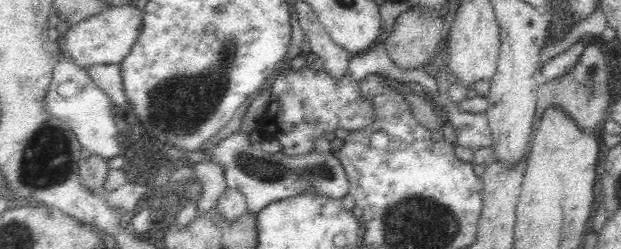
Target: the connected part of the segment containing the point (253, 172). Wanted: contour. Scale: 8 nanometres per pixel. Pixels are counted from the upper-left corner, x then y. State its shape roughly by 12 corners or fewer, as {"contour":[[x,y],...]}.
{"contour":[[234,132],[205,152],[258,213],[350,188],[335,152],[268,154]]}

